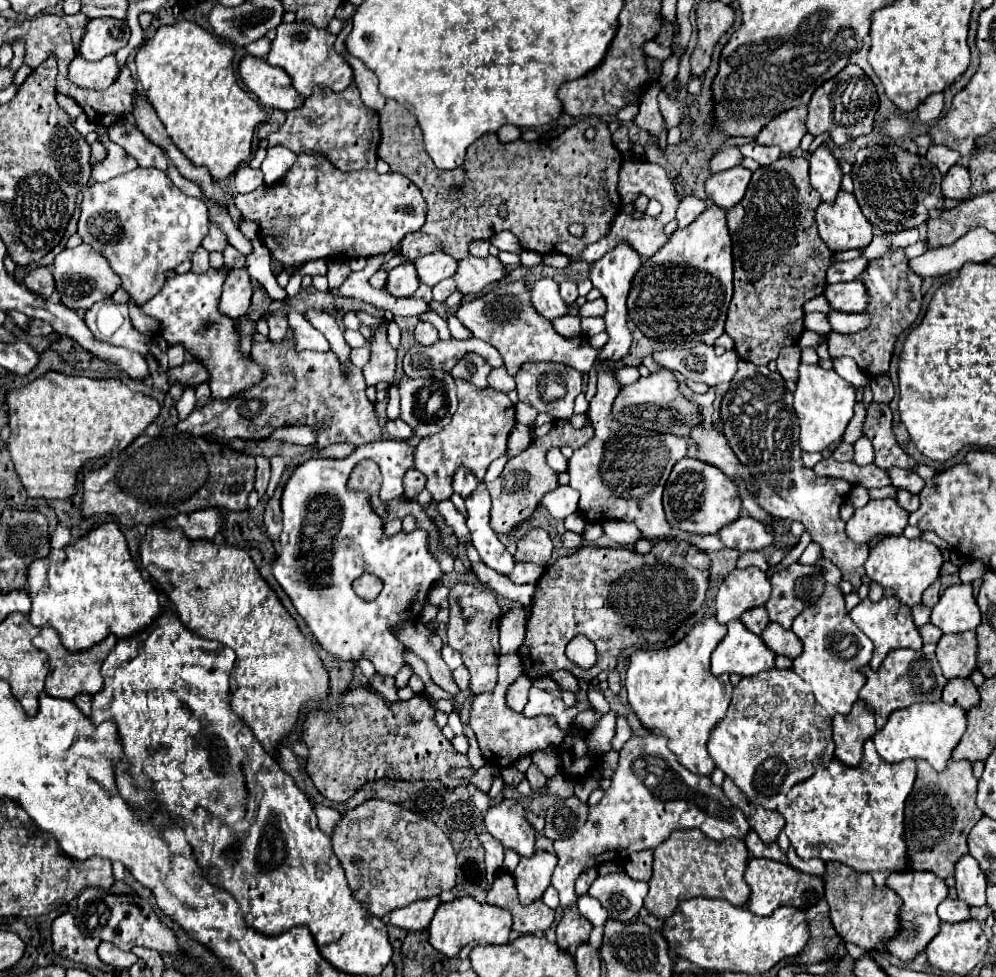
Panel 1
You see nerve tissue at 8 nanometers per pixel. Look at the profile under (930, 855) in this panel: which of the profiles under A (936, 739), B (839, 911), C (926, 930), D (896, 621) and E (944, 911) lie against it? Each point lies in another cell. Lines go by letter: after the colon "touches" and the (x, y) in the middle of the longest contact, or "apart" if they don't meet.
A: touches (932, 766)
B: apart
C: touches (928, 871)
D: apart
E: apart

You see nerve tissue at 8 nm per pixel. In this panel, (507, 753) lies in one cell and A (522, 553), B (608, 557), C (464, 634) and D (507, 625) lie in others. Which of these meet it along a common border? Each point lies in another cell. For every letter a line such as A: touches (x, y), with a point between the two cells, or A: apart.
A: apart
B: touches (521, 662)
C: touches (496, 678)
D: touches (508, 653)

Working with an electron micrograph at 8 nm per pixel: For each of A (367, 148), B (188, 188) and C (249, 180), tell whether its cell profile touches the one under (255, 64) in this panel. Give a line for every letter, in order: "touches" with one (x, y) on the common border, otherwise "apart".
A: touches (297, 107)
B: apart
C: apart

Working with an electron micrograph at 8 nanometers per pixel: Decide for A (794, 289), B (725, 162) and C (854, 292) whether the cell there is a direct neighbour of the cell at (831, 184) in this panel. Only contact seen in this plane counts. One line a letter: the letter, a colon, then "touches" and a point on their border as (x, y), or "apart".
A: touches (811, 183)
B: apart
C: apart

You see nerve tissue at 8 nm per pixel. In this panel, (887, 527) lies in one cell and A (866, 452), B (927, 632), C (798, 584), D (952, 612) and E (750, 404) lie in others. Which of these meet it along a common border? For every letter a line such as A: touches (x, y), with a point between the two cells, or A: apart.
A: apart
B: apart
C: apart
D: apart
E: touches (854, 540)

